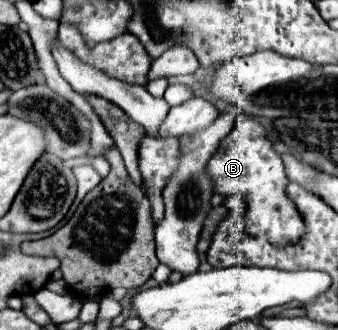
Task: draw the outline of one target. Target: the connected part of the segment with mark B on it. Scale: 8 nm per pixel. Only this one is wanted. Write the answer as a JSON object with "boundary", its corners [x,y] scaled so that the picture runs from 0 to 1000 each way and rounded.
{"boundary":[[[716,339],[704,345],[686,400],[657,418],[645,455],[621,467],[609,527],[633,558],[633,588],[722,594],[728,648],[704,673],[722,709],[781,721],[811,752],[882,739],[905,709],[899,661],[846,588],[846,564],[858,558],[858,545],[846,533],[840,491],[811,455],[811,430],[793,418],[793,394],[757,358],[740,358]]]}

